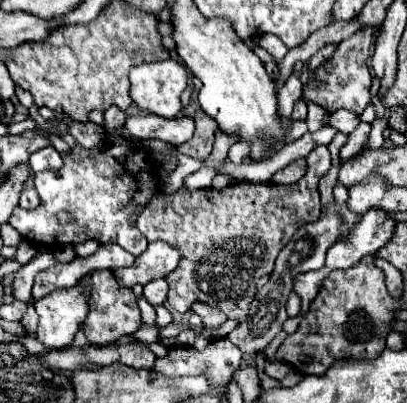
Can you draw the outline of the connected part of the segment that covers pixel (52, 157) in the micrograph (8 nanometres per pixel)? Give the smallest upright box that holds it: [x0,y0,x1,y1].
[30,145,62,171]

